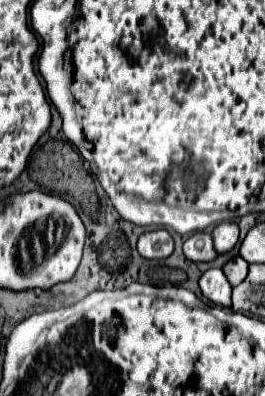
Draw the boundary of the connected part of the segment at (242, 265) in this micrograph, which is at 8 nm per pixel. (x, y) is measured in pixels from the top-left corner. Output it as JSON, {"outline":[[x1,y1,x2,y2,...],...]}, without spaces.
{"outline":[[237,256,223,266,223,272,225,272,227,280,231,282,231,286,237,286,247,278,247,268,249,268,249,264,241,256]]}

